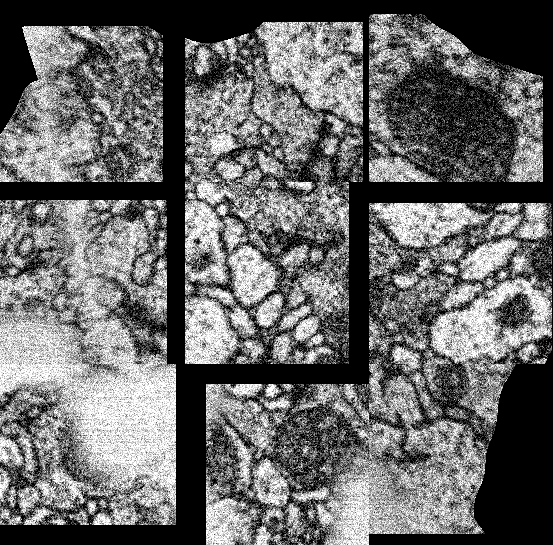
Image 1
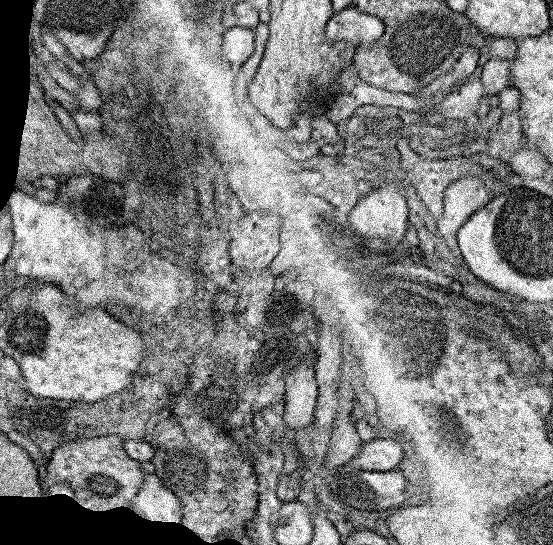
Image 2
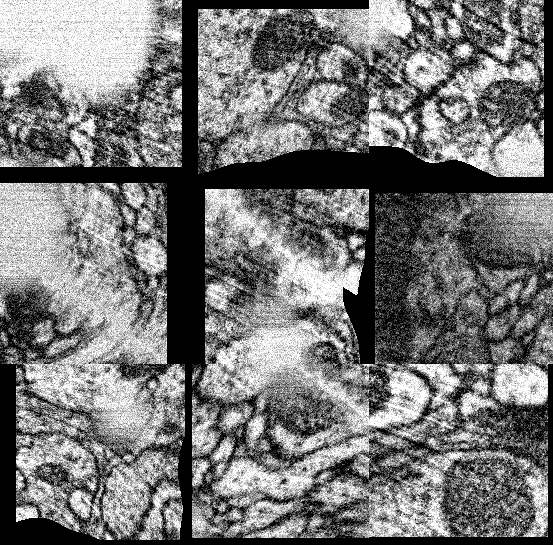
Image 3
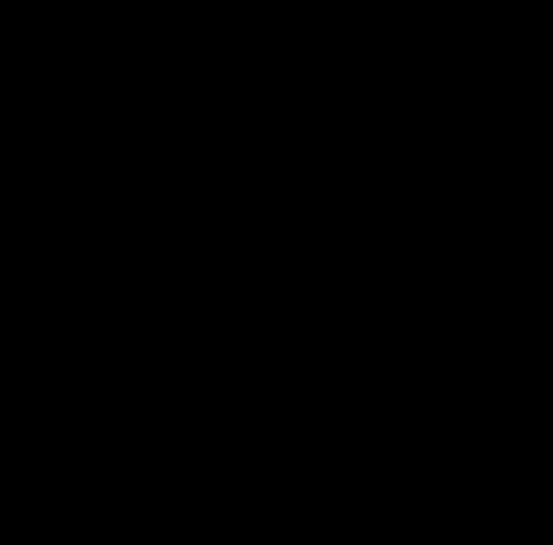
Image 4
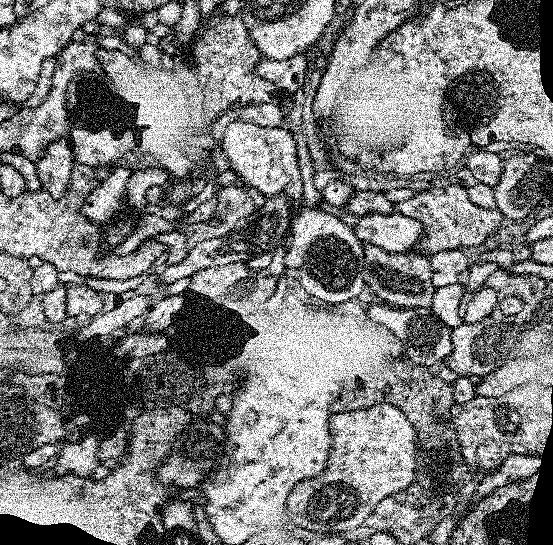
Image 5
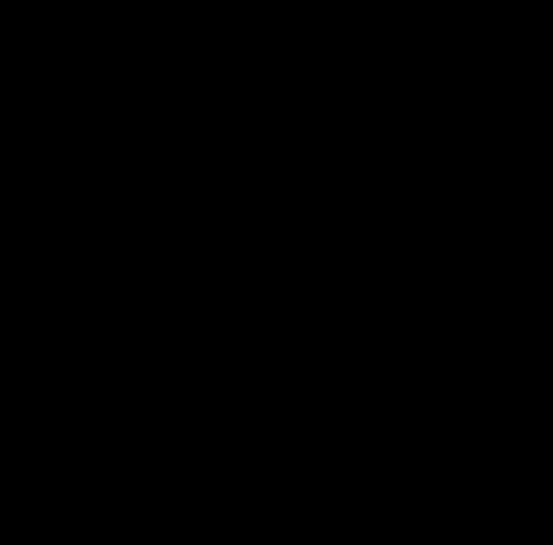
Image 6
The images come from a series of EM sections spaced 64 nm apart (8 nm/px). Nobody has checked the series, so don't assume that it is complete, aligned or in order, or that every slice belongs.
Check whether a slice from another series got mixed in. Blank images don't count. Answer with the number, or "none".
1

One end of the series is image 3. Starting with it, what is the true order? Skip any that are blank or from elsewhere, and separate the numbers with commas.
3, 2, 5

